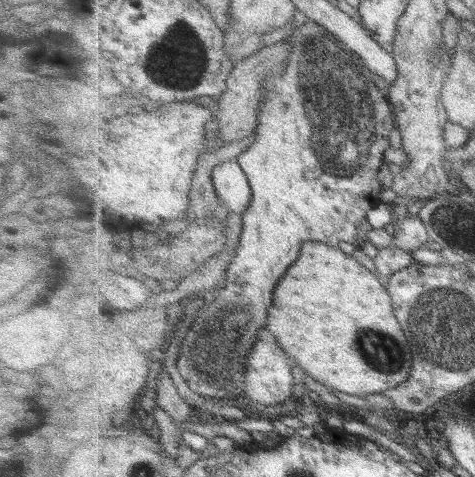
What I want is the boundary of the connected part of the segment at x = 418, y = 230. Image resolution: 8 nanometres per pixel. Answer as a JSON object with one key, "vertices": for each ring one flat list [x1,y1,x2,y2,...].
{"vertices":[[407,214,396,228,395,247,403,248,403,250,415,252,423,248,424,244,434,241,427,224,419,215]]}

